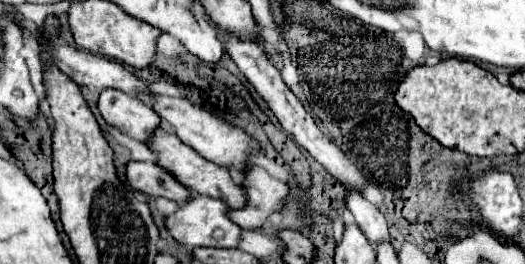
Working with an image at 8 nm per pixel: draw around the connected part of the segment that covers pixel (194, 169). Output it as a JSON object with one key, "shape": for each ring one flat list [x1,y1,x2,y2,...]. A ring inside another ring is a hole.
{"shape":[[168,127,158,129,158,133,154,133,154,137,150,137,150,147,148,149,156,155,156,163,162,165,162,169,170,169,170,173,174,173,174,177,178,177,178,181,182,181,182,185,186,185,186,189,196,191,196,193,206,195,206,197,226,201,228,207,242,207,244,205,244,191,238,183,232,181,228,169,224,169,220,165,214,165,212,161,206,161,192,147,178,141,178,137,174,135,172,129,168,129]]}

